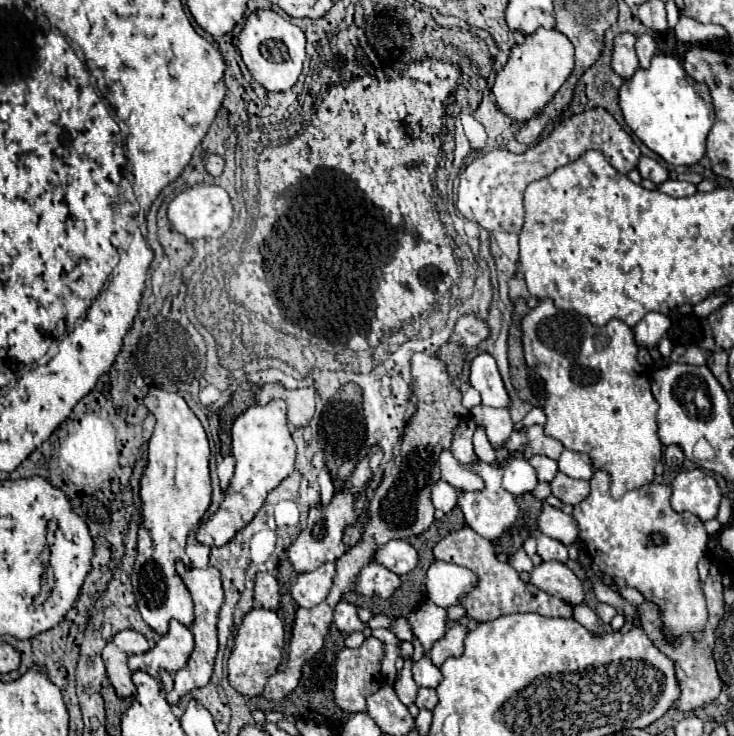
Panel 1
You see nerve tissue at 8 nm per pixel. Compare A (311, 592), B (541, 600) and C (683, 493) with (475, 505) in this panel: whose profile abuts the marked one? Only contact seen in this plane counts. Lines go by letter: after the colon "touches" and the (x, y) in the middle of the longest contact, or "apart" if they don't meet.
A: apart
B: touches (478, 533)
C: apart

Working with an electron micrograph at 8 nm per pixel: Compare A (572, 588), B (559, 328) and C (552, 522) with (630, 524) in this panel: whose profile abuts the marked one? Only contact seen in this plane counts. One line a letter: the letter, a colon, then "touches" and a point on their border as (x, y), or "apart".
A: apart
B: touches (626, 491)
C: touches (579, 533)

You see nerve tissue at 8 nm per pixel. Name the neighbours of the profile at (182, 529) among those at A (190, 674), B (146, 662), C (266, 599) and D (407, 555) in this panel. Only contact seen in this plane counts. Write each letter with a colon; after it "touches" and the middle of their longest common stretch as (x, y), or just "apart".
A: touches (191, 597)
B: touches (179, 623)
C: apart
D: apart

